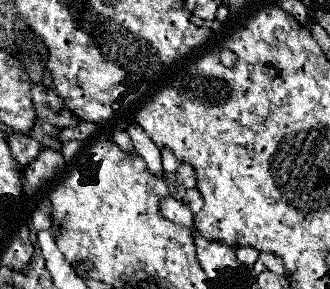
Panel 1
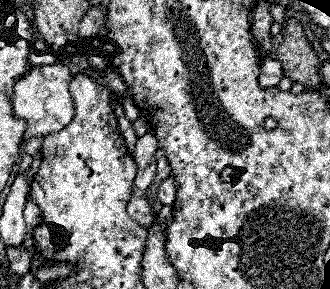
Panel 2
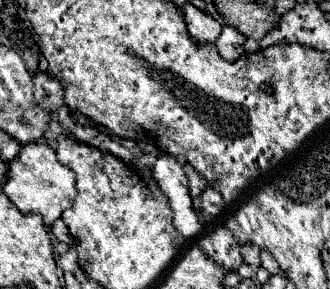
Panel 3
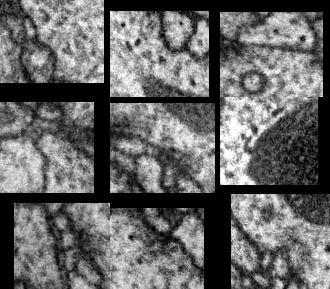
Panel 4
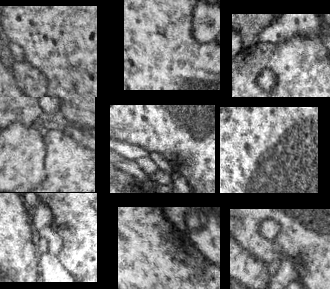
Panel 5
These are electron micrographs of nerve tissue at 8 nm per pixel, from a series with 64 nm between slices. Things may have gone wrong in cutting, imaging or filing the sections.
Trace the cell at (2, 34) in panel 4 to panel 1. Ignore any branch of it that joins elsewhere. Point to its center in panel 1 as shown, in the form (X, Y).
(6, 89)

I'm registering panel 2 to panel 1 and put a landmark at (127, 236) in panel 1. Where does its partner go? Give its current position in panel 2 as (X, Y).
(88, 216)

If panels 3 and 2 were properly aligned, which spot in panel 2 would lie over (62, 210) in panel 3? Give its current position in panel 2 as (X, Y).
(48, 128)

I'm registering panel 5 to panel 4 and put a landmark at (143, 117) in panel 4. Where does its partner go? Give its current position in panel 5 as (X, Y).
(141, 124)

